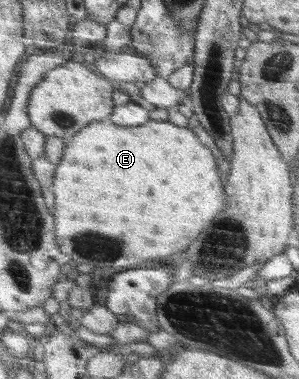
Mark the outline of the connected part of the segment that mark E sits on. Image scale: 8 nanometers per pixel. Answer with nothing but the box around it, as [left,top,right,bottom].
[55,121,227,273]

